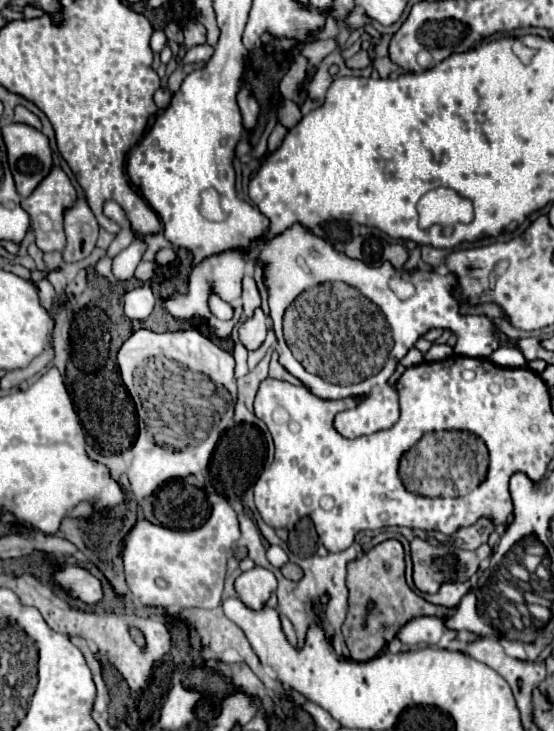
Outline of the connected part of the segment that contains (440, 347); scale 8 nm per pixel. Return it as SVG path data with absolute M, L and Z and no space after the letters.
M434 344L426 354L426 362L434 362L434 360L444 360L444 358L450 358L454 356L454 350L448 346L448 344Z

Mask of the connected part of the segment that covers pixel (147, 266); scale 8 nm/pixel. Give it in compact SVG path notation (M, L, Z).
M140 262L134 276L136 276L138 280L142 280L142 282L148 282L148 280L154 276L154 268L156 268L154 262Z

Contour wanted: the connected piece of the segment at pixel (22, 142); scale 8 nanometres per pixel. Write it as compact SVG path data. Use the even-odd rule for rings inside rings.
M16 122L2 126L2 138L6 142L10 172L16 180L18 194L26 198L52 170L52 150L48 138L32 126Z

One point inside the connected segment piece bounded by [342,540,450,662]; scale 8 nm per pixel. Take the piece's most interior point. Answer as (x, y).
(378, 575)

